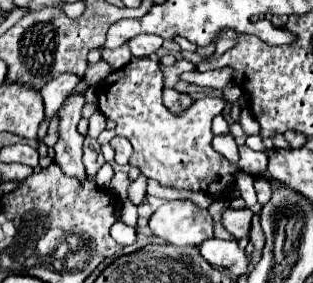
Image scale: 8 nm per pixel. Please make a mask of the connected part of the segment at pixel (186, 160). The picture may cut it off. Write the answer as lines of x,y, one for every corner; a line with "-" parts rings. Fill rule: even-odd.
143,57
131,59
125,67
111,71
97,87
99,111
107,119
113,119
117,123
117,135
125,137
133,145
129,165
139,167
145,177
155,179
165,187
205,191
213,199
227,197
235,177
243,171
249,171
253,177
267,177
267,153
257,153
243,145
241,163
231,165
211,147
211,121
225,109
225,99
205,97
195,101
195,105
191,105
183,115
171,115
161,101
163,83
165,77
159,67
159,59

